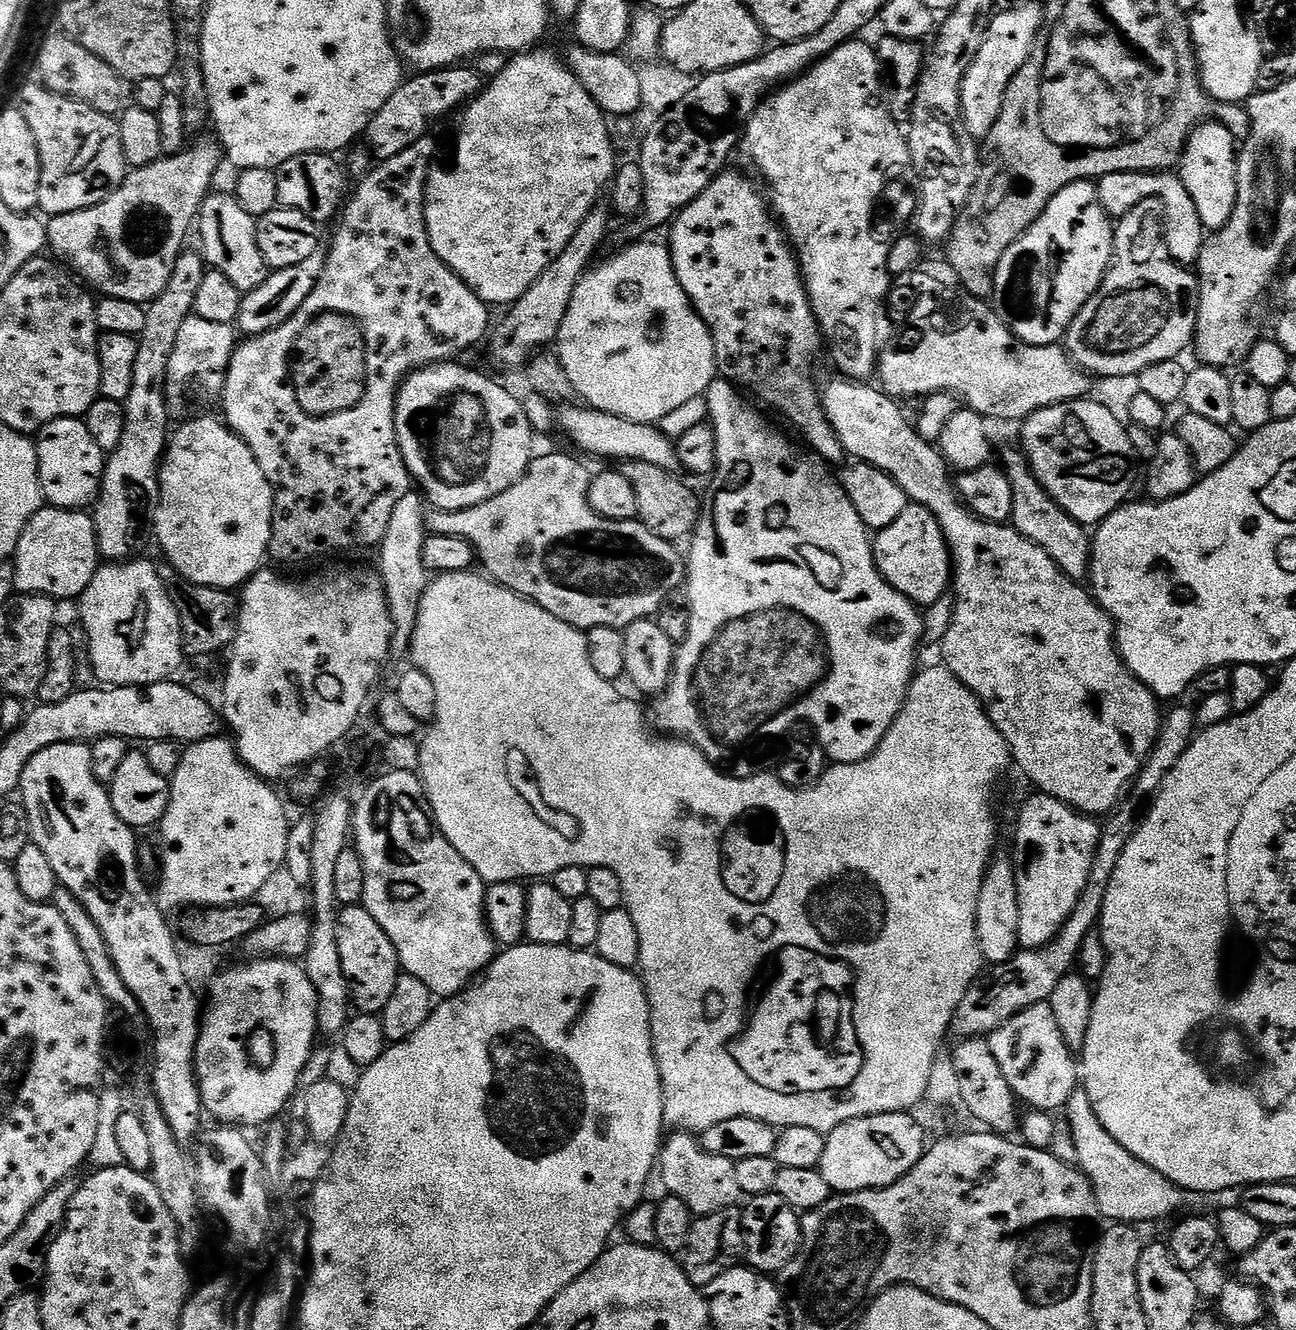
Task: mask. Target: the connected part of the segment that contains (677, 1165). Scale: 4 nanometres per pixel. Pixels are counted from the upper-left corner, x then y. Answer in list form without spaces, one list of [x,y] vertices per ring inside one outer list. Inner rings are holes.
[[[676,1130],[671,1135],[663,1141],[658,1157],[658,1180],[660,1176],[661,1182],[664,1183],[663,1191],[674,1198],[682,1198],[682,1202],[686,1202],[686,1206],[696,1218],[709,1216],[727,1208],[736,1208],[742,1200],[736,1161],[710,1154],[691,1132]]]

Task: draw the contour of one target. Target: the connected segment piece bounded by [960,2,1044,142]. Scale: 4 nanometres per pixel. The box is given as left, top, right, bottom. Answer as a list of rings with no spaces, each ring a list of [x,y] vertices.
[[[1040,2],[1022,6],[1018,10],[996,12],[988,21],[982,50],[978,50],[974,62],[970,62],[970,70],[966,70],[960,87],[960,119],[964,121],[966,130],[973,140],[983,142],[990,130],[994,130],[994,122],[998,122],[998,114],[1002,114],[1006,90],[1014,74],[1018,74],[1026,58],[1030,58],[1030,50],[1043,25],[1044,5]]]

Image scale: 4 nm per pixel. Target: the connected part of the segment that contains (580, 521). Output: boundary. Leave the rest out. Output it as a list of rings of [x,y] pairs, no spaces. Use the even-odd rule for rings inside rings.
[[[552,452],[549,456],[537,455],[532,463],[528,466],[528,471],[524,473],[524,477],[518,482],[514,482],[514,486],[510,486],[510,490],[502,490],[502,494],[498,494],[494,498],[490,498],[486,502],[482,502],[473,508],[466,510],[454,510],[453,512],[440,512],[440,528],[439,535],[449,536],[450,538],[462,538],[466,542],[470,542],[470,546],[476,551],[476,559],[482,565],[483,571],[487,573],[491,579],[504,588],[510,589],[512,592],[525,596],[528,600],[533,600],[538,606],[542,606],[542,610],[546,610],[550,614],[554,614],[554,618],[562,618],[562,622],[566,622],[570,626],[587,630],[590,628],[629,628],[634,622],[639,620],[653,619],[662,608],[669,603],[668,595],[675,590],[676,587],[683,585],[686,580],[686,560],[683,555],[676,553],[677,545],[675,543],[658,538],[658,534],[654,534],[648,527],[641,524],[639,519],[635,520],[607,520],[602,518],[593,508],[588,505],[588,482],[590,471],[580,460],[575,460],[572,456],[567,456],[564,452]]]

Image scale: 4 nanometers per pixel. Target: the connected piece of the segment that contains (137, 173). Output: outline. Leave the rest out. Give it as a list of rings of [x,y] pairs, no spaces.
[[[209,138],[196,140],[193,144],[191,141],[177,156],[164,156],[144,168],[129,171],[120,187],[115,188],[106,200],[98,202],[98,206],[53,216],[47,221],[47,247],[50,252],[52,248],[51,255],[71,269],[89,289],[100,291],[101,297],[113,296],[145,306],[151,304],[162,290],[166,290],[166,282],[170,282],[174,261],[185,247],[184,239],[191,228],[193,231],[200,208],[213,191],[212,175],[219,164],[222,164],[222,149],[215,139]]]

